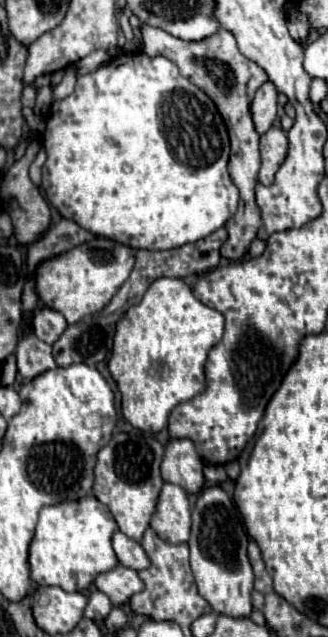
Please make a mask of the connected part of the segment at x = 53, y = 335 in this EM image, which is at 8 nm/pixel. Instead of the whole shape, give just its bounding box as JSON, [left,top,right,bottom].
[34,307,68,345]

